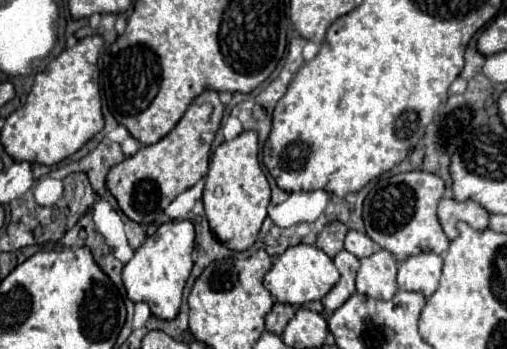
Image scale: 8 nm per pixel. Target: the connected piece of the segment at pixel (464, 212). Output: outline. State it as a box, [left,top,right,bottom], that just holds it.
[438,199,490,239]

